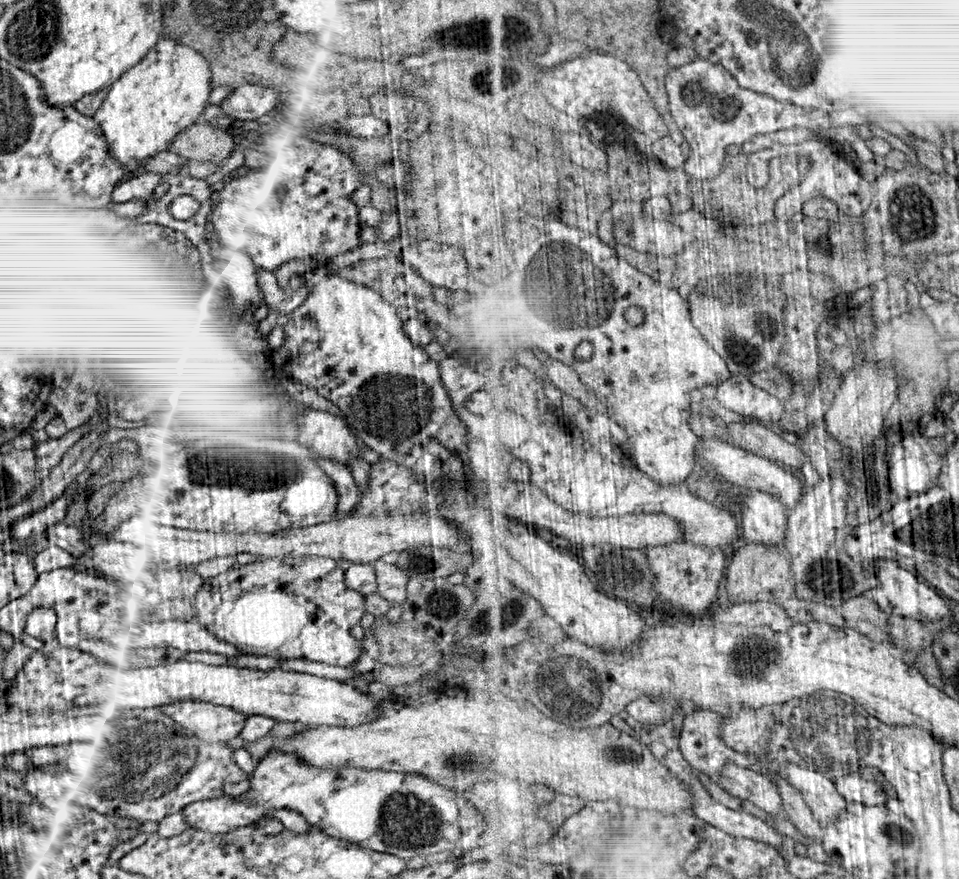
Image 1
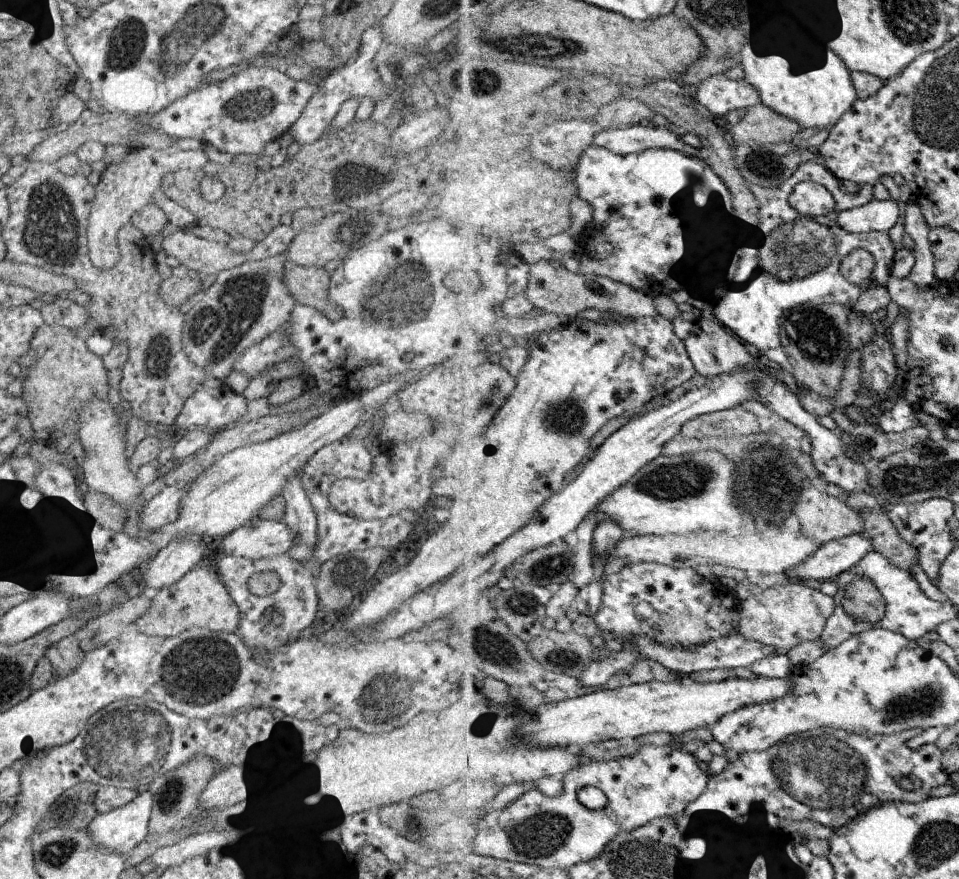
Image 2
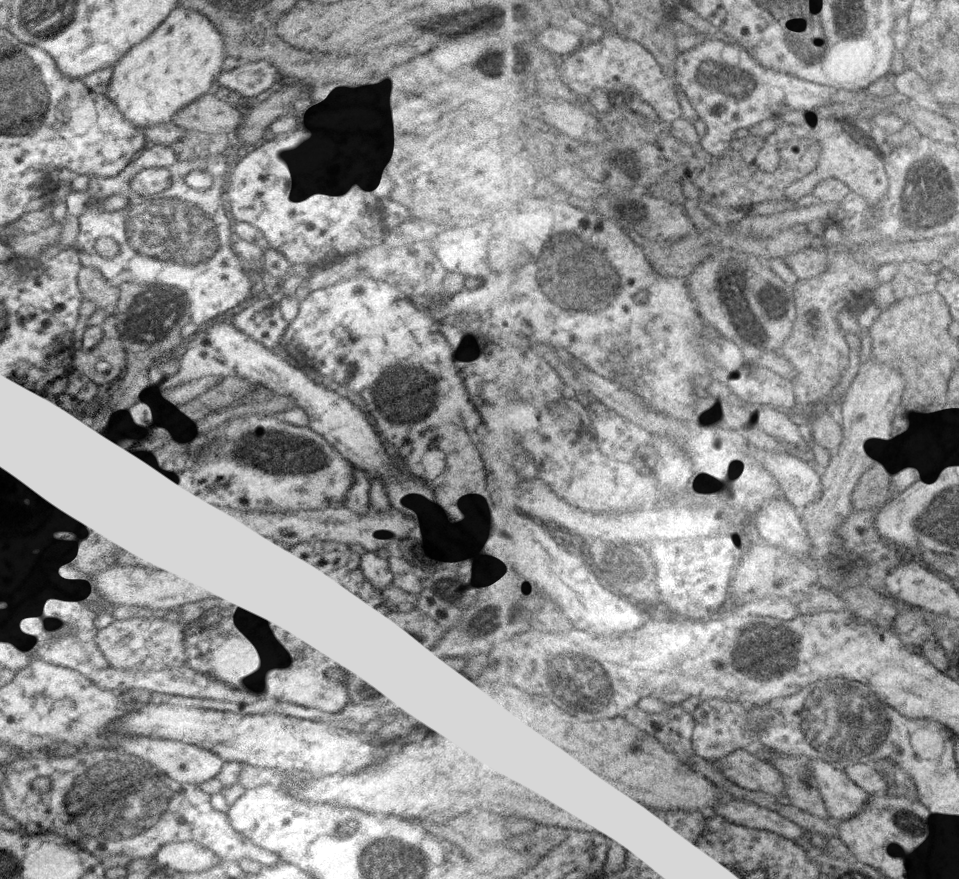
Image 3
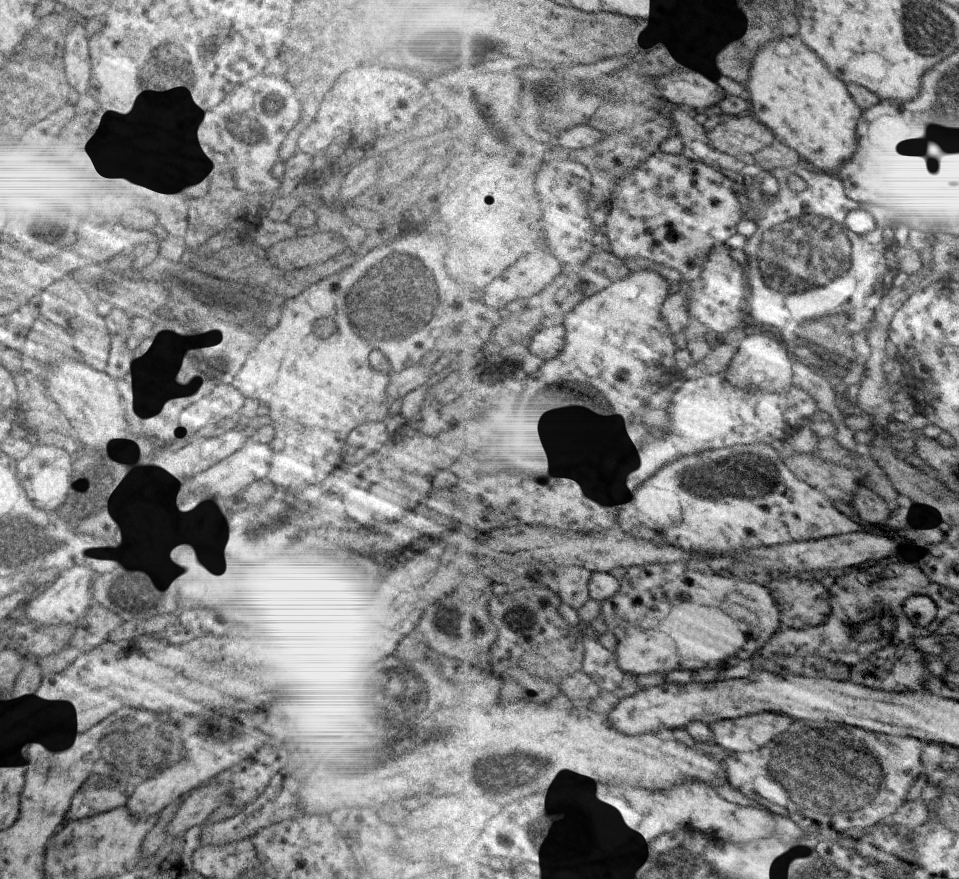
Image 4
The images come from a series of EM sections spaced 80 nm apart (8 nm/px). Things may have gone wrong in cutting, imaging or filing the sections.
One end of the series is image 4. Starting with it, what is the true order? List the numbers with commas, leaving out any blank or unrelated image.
4, 1, 3, 2

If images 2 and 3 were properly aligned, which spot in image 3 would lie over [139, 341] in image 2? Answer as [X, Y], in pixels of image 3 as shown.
[837, 313]

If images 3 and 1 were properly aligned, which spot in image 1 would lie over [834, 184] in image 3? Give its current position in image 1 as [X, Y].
[818, 203]

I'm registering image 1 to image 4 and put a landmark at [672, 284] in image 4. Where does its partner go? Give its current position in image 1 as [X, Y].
[289, 274]

